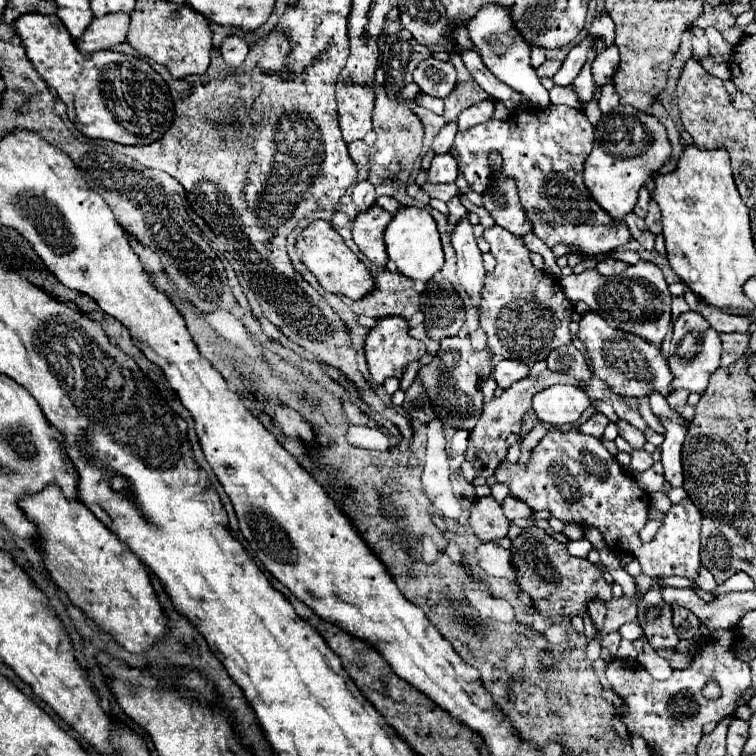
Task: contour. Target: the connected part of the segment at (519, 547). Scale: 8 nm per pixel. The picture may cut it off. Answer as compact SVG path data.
M526 528L510 546L512 566L516 570L516 586L532 598L532 606L550 620L572 620L588 614L588 604L596 598L612 600L612 586L602 578L602 572L586 558L568 554L566 546L554 540L542 528Z

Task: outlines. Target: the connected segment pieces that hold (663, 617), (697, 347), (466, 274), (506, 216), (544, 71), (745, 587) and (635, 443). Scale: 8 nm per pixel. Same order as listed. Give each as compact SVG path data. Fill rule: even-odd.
M648 590L638 602L638 624L646 632L652 648L674 648L678 644L672 626L672 608L660 598L660 590Z
M684 312L678 316L674 324L674 336L672 336L672 346L670 346L670 356L668 364L672 370L672 392L674 390L688 390L688 392L702 392L708 386L710 374L720 366L720 334L708 324L708 320L700 312Z
M462 218L452 232L452 246L458 258L458 280L470 296L472 306L480 308L480 290L484 288L486 270L482 266L482 252L476 246L476 238L472 234L472 224L468 222L468 218Z
M500 178L496 188L488 188L488 192L484 194L484 208L494 218L494 222L508 232L516 236L532 232L532 224L528 222L520 206L518 190L512 180Z
M546 60L542 66L538 66L538 76L540 78L544 78L544 76L554 76L558 70L560 70L560 66L562 66L562 62L558 62L558 60Z
M738 572L728 578L725 583L718 585L713 595L719 596L731 591L750 591L755 589L753 580L744 572Z
M618 420L618 434L620 434L634 450L644 450L646 438L644 438L644 434L642 434L638 428L634 428L632 424L628 424L628 422L624 422L624 420Z

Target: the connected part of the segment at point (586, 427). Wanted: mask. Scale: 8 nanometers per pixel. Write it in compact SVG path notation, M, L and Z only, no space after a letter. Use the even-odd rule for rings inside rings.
M594 414L592 418L588 418L584 424L580 424L580 432L582 434L590 434L590 436L596 436L596 438L602 438L602 432L604 432L604 428L606 428L606 424L608 424L608 418L604 416L604 414Z

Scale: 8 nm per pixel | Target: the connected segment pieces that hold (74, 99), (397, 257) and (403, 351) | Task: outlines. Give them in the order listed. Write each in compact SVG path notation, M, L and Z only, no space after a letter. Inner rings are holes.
M24 14L14 22L16 34L22 38L22 46L26 48L28 60L34 64L36 72L44 78L44 82L56 90L58 98L68 106L68 118L88 138L104 138L118 144L152 144L162 138L162 134L172 126L174 120L174 104L168 92L168 84L162 76L142 58L126 56L120 52L104 50L94 52L90 56L80 54L74 46L72 36L58 16L44 14Z
M416 206L400 208L394 214L388 228L384 230L384 242L386 242L386 252L390 260L398 266L398 272L412 280L428 282L444 264L444 252L436 230L436 222L430 216L430 212L424 208L416 208Z
M380 318L370 332L366 334L364 340L364 352L366 352L366 362L368 362L368 372L370 378L376 384L382 384L386 378L402 378L406 366L414 360L420 360L422 354L426 352L424 344L420 340L414 340L408 336L408 322L404 318Z

